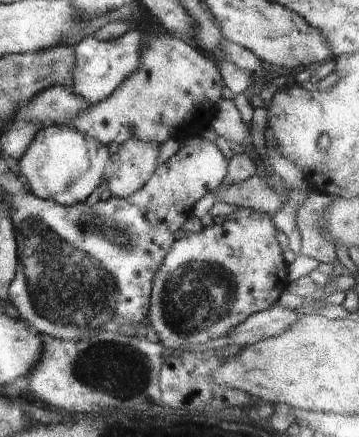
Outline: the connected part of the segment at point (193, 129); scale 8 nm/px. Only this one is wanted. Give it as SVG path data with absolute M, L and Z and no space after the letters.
M154 22L144 23L145 49L138 71L124 80L105 100L92 104L70 127L79 129L102 145L124 143L130 138L156 142L199 135L222 98L224 86L218 65L190 41L164 31Z

